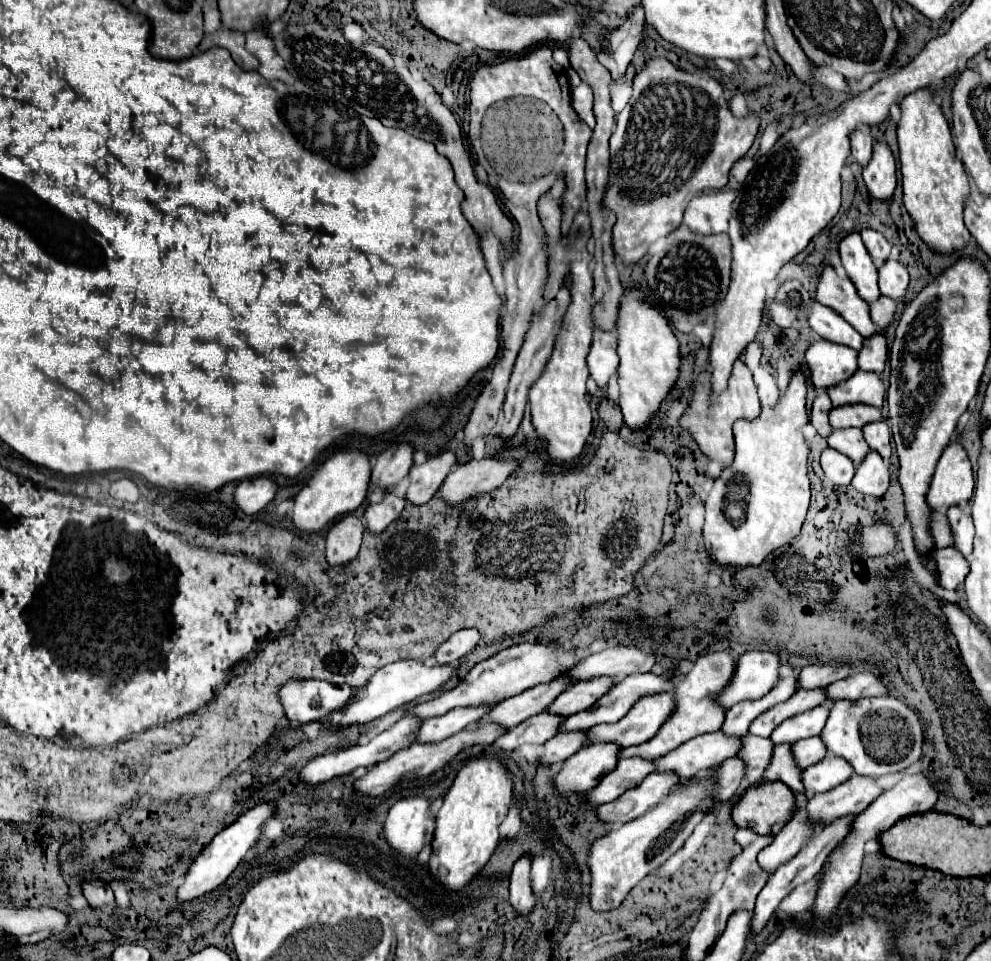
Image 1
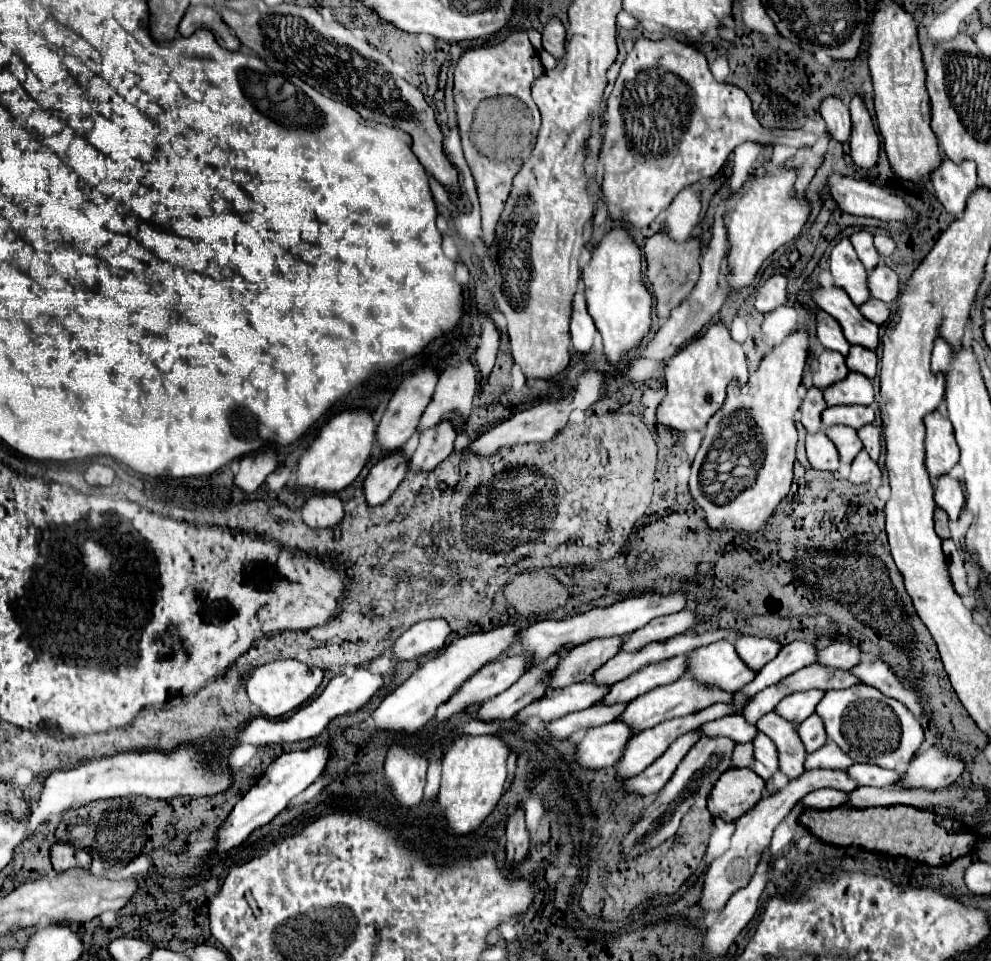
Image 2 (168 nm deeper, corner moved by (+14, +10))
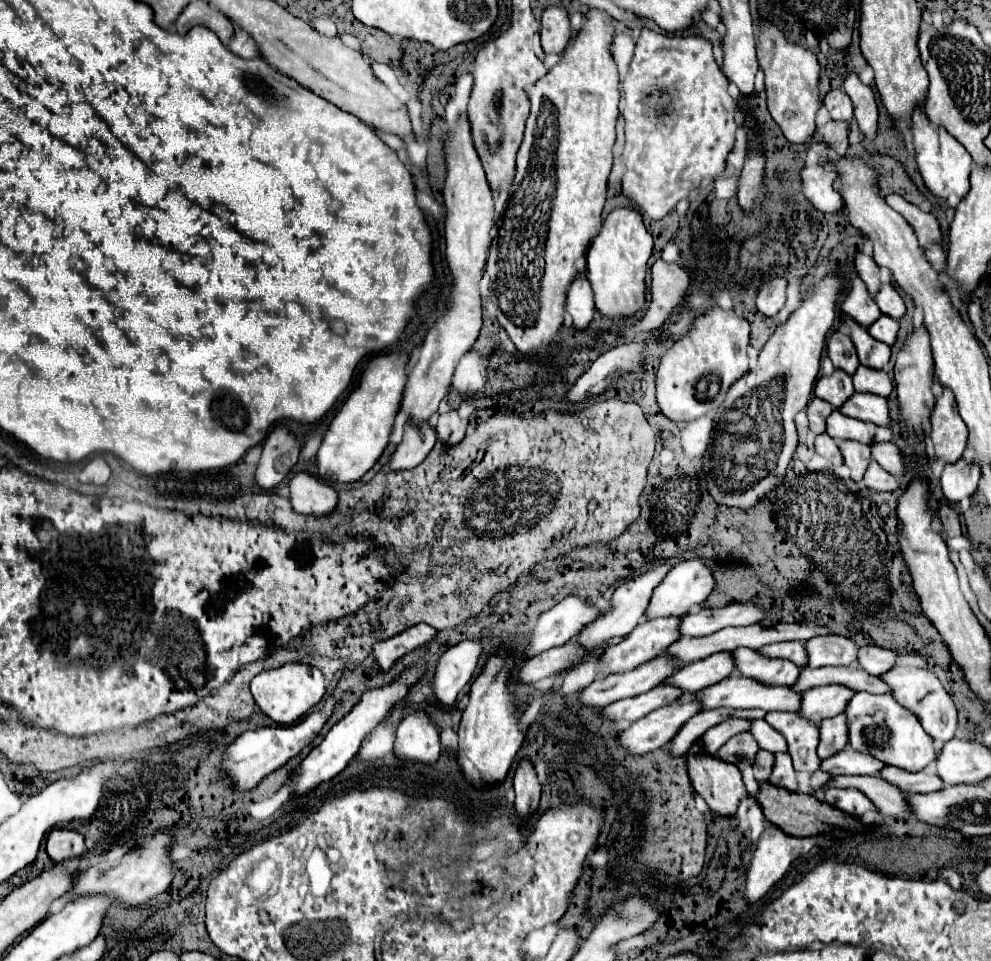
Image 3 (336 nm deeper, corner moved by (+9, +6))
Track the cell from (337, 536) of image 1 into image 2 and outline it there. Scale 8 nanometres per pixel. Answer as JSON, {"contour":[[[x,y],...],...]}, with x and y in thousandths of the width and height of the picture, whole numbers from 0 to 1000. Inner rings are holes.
{"contour":[[[321,513],[311,517],[303,528],[303,534],[307,544],[313,546],[315,550],[337,548],[347,538],[345,521],[335,513]]]}

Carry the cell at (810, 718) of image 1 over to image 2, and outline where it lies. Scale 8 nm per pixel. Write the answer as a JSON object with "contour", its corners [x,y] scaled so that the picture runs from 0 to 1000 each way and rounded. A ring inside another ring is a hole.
{"contour":[[[827,717],[805,719],[801,723],[791,725],[785,732],[785,738],[781,738],[781,740],[785,744],[793,746],[795,750],[801,750],[803,754],[807,754],[811,748],[815,748],[823,740],[823,734],[827,732],[829,725],[831,725],[831,719],[827,719]]]}

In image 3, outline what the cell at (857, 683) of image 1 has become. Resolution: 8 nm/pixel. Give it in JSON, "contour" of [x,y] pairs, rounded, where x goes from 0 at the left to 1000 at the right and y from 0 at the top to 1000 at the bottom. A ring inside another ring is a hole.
{"contour":[[[901,694],[895,700],[891,700],[889,707],[899,715],[899,723],[903,725],[903,729],[907,729],[907,734],[917,738],[919,742],[923,742],[931,759],[941,769],[950,769],[950,771],[962,769],[962,763],[966,757],[966,736],[958,725],[958,721],[952,717],[943,700],[935,696],[925,696],[925,694]]]}

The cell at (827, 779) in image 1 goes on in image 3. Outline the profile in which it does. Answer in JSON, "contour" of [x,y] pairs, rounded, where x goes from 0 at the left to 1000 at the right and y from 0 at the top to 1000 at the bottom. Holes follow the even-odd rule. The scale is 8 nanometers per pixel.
{"contour":[[[851,779],[851,784],[843,784],[843,788],[835,788],[828,792],[828,802],[841,806],[885,806],[891,798],[889,792],[875,784],[865,784],[861,779]]]}

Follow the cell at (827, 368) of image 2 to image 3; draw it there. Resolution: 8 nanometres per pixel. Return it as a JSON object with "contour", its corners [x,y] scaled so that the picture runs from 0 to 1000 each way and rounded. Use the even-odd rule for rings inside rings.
{"contour":[[[843,384],[839,390],[828,392],[822,399],[822,411],[830,417],[837,417],[843,426],[847,426],[859,411],[863,409],[859,392],[851,388],[851,384]]]}

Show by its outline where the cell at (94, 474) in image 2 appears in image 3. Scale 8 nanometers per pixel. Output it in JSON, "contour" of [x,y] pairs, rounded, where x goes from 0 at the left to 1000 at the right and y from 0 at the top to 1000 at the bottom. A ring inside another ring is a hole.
{"contour":[[[94,476],[86,488],[80,494],[80,501],[84,503],[92,503],[92,505],[106,505],[112,496],[112,488],[110,484],[102,478],[102,476]]]}

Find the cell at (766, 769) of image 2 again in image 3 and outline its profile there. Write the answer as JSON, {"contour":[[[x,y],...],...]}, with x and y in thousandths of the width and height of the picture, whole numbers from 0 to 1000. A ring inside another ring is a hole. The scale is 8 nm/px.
{"contour":[[[782,784],[782,796],[780,796],[780,804],[776,809],[776,815],[778,817],[786,817],[786,819],[796,821],[796,823],[804,821],[802,800],[798,796],[796,784]]]}

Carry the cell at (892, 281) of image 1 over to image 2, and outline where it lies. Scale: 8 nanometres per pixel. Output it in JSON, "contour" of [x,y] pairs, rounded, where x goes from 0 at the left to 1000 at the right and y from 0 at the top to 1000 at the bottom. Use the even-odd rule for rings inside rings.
{"contour":[[[886,276],[876,284],[876,301],[882,311],[900,315],[906,309],[906,286],[898,278]]]}

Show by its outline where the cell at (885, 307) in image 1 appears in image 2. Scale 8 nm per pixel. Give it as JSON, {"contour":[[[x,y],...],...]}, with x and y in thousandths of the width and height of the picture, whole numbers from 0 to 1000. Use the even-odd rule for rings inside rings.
{"contour":[[[878,311],[874,317],[870,317],[870,319],[868,319],[868,326],[870,326],[876,334],[880,334],[880,336],[884,336],[884,338],[894,336],[894,332],[896,332],[896,328],[898,328],[894,315],[890,315],[890,313],[886,313],[886,311]]]}

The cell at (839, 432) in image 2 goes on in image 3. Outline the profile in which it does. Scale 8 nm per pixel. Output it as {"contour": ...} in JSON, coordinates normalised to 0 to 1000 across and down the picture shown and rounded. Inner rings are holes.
{"contour":[[[847,459],[847,467],[851,471],[853,484],[859,488],[859,498],[869,501],[875,484],[879,482],[877,463],[871,463],[867,459]]]}

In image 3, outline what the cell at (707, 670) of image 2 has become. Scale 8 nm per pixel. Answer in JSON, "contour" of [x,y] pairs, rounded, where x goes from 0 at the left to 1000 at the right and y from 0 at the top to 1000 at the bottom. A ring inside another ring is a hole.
{"contour":[[[746,673],[738,677],[742,688],[742,698],[750,704],[758,704],[762,709],[770,709],[770,713],[800,713],[806,694],[794,686],[778,686],[770,684],[760,675]]]}

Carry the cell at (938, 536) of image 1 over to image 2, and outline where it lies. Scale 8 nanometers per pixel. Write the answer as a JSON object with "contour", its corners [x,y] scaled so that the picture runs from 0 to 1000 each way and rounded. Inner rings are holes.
{"contour":[[[947,528],[945,530],[945,555],[949,561],[957,561],[959,559],[959,550],[957,550],[957,538],[955,534]]]}

